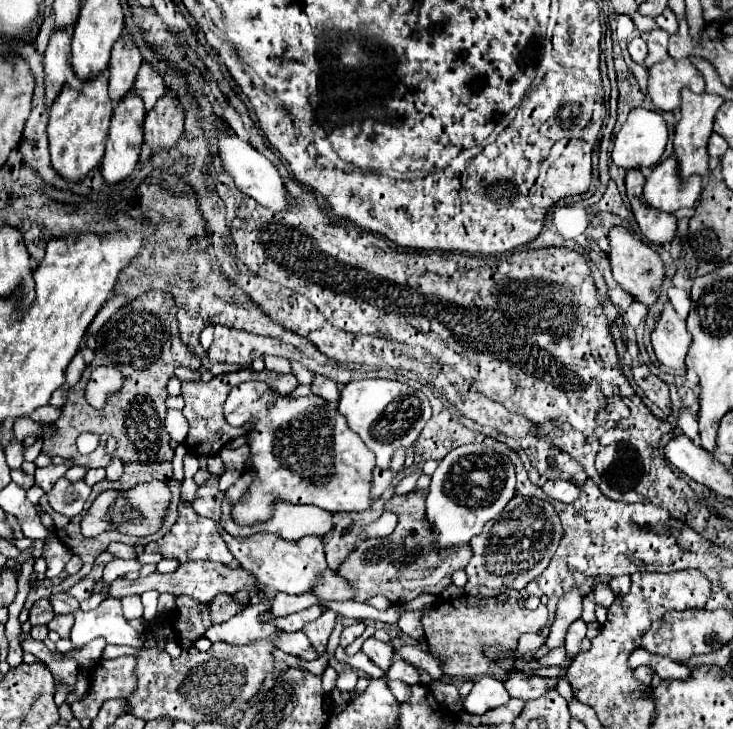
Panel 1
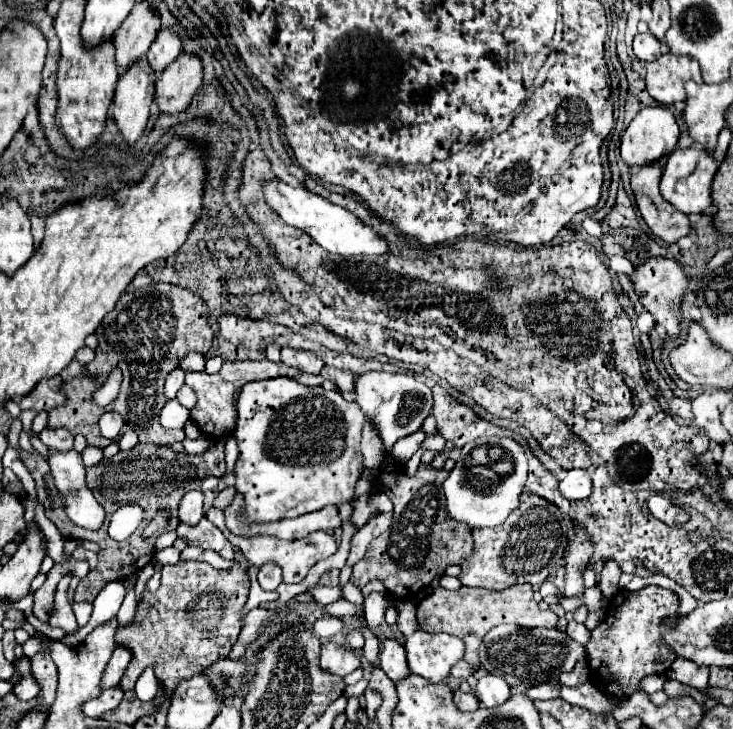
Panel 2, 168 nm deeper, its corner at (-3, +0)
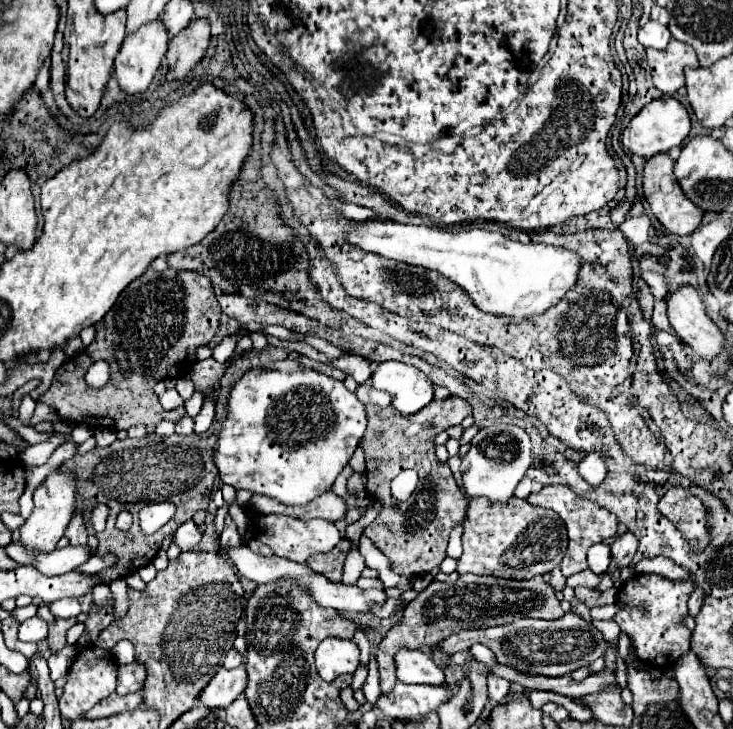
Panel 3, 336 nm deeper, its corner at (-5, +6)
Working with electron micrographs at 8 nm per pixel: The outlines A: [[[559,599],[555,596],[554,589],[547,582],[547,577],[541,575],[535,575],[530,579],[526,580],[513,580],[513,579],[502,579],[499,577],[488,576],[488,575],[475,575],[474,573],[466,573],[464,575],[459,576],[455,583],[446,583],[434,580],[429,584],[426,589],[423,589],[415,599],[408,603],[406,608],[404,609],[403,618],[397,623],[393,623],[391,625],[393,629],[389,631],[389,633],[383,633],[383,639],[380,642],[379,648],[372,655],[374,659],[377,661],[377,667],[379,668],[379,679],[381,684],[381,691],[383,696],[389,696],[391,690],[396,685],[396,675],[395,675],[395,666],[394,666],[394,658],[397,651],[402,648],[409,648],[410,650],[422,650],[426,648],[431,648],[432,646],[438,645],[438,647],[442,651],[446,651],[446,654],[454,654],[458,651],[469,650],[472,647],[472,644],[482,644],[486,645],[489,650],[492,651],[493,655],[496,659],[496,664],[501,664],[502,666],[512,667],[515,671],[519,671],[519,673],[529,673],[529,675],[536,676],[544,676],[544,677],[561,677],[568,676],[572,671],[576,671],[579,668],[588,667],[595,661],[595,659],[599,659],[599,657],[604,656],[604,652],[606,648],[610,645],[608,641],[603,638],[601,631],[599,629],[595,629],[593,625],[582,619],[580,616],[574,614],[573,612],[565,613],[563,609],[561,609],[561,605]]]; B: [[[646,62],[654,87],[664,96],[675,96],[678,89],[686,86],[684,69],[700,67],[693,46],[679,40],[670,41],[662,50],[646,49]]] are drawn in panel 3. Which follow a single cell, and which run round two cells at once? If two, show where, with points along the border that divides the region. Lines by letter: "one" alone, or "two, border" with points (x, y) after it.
A: two, border (565, 614), (555, 619), (516, 616), (507, 623), (460, 630), (442, 638), (436, 644)
B: one

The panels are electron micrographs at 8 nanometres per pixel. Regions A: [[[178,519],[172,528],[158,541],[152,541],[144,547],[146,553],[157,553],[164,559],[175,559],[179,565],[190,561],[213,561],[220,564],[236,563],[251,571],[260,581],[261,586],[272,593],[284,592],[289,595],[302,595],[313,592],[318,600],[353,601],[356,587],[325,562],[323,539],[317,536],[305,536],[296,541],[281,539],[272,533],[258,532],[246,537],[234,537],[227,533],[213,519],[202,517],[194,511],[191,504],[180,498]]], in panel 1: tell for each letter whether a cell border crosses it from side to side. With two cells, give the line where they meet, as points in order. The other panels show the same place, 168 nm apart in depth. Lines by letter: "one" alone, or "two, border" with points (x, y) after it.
A: two, border (217, 527), (217, 531), (235, 560)

